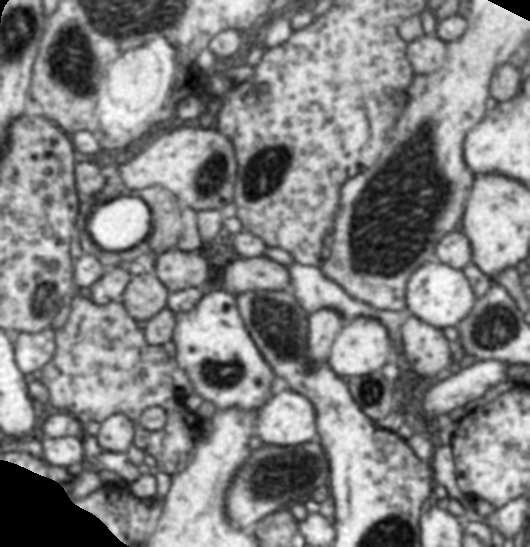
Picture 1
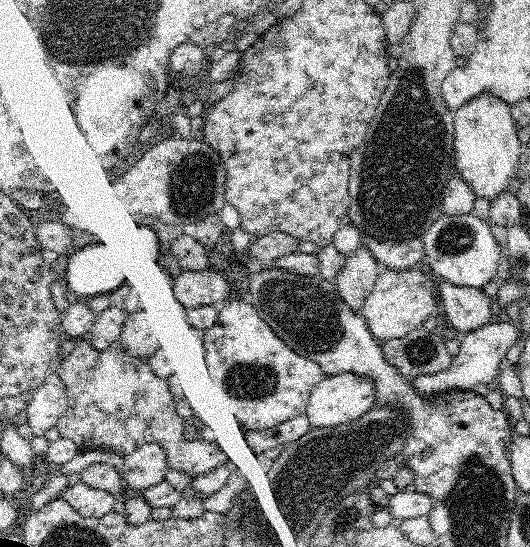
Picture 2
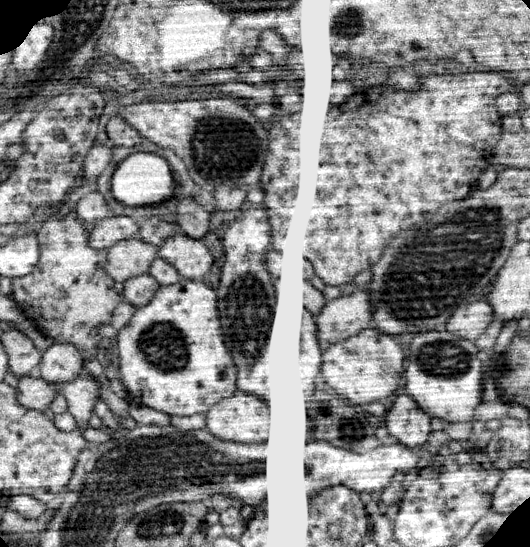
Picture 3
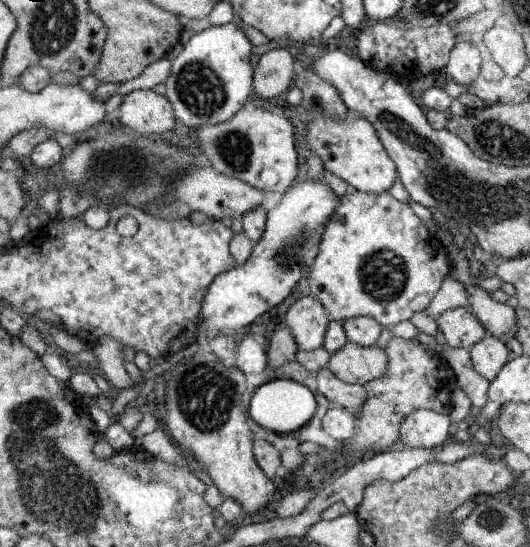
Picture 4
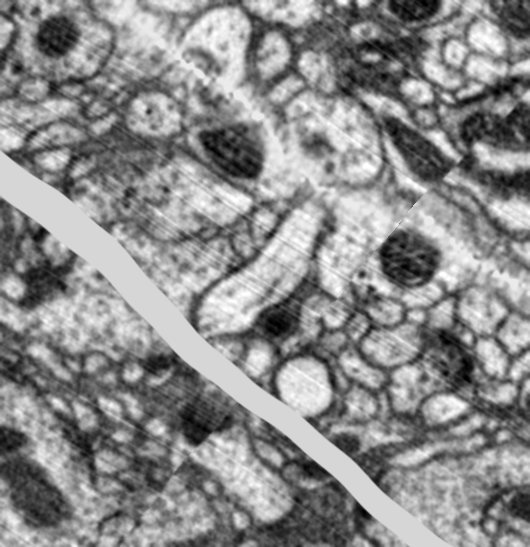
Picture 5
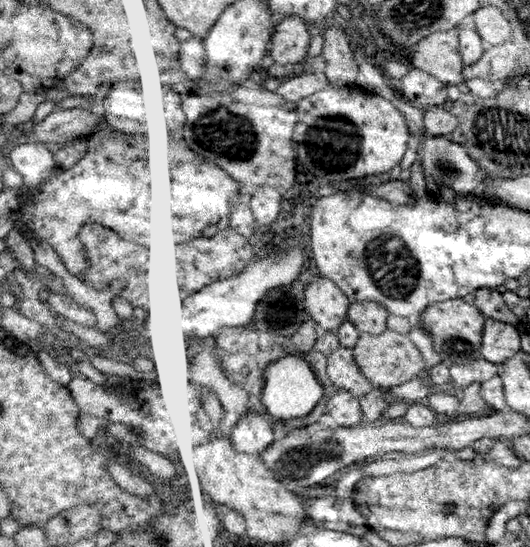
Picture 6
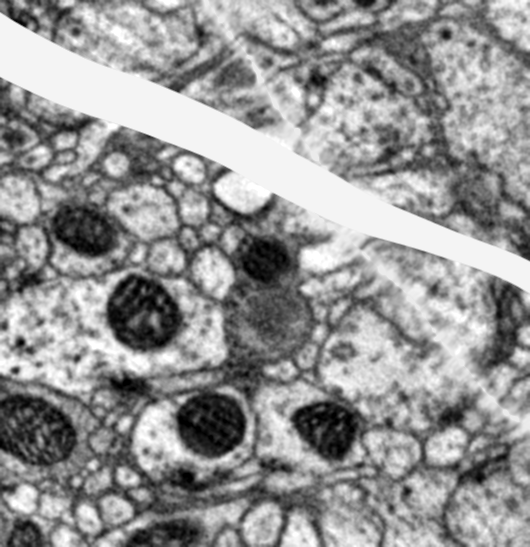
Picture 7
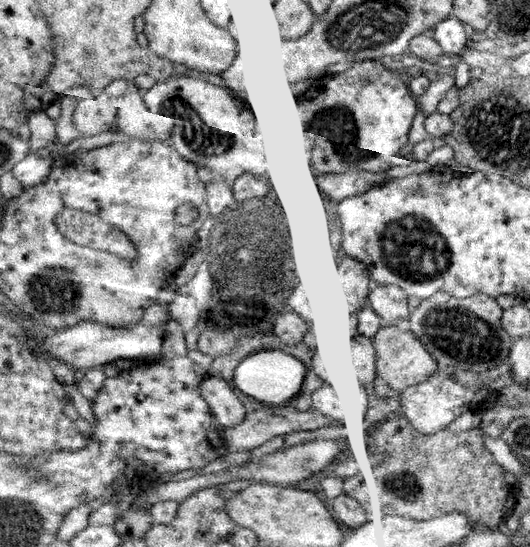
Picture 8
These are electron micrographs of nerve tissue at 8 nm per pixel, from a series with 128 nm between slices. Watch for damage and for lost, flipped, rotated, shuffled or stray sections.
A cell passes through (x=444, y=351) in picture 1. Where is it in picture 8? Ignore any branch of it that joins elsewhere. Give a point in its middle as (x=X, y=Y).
(x=290, y=18)

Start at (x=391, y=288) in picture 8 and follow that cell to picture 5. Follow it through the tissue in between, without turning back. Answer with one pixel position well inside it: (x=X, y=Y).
(x=384, y=311)

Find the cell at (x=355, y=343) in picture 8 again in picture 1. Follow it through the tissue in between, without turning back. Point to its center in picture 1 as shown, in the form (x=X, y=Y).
(x=110, y=286)

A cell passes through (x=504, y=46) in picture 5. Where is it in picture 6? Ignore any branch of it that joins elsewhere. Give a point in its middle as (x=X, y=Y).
(x=493, y=25)

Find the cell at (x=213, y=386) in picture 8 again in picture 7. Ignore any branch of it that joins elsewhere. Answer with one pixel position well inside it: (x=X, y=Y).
(x=286, y=89)

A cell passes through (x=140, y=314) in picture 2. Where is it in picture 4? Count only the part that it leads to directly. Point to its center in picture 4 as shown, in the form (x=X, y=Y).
(x=359, y=365)

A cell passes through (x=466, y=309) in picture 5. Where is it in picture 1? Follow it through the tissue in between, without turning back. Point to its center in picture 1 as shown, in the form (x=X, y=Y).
(x=114, y=435)

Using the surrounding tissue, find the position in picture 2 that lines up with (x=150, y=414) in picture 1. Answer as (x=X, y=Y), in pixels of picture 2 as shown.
(x=175, y=442)

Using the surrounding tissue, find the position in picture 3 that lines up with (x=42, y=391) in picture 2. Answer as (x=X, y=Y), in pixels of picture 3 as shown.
(x=16, y=244)

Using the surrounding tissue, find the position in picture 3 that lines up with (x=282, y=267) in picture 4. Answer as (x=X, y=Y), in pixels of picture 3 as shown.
(x=247, y=289)

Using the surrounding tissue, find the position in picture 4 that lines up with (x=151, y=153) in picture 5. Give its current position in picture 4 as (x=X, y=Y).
(x=143, y=148)

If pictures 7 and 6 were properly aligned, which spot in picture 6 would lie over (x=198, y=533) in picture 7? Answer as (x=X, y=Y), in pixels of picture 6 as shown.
(x=356, y=31)

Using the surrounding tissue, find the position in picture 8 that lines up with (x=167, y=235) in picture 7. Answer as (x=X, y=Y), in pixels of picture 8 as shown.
(x=388, y=333)

